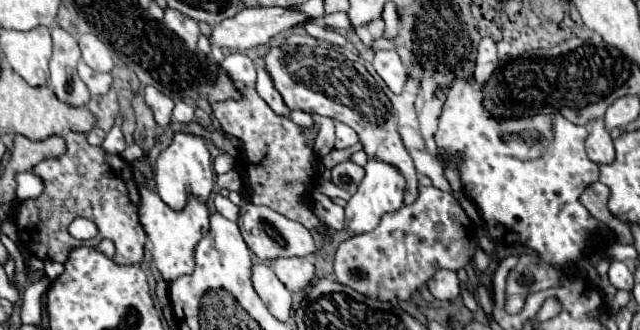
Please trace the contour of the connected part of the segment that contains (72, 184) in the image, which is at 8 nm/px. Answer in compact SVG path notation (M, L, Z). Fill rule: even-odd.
M64 132L62 138L66 138L66 152L60 158L54 160L42 160L34 172L44 180L44 192L34 198L34 200L24 200L18 204L16 210L16 228L20 234L22 244L36 254L42 260L54 260L54 262L66 262L68 254L78 248L78 246L96 246L104 238L112 240L116 246L116 254L112 260L116 264L140 264L144 258L144 244L146 244L146 234L138 222L138 202L140 194L132 178L132 168L126 160L122 160L118 154L106 154L100 146L90 146L86 142L86 134L78 132ZM74 218L88 218L98 226L98 236L92 240L74 240L68 234L68 226Z

